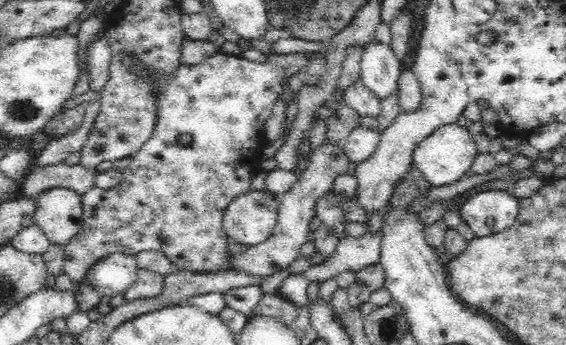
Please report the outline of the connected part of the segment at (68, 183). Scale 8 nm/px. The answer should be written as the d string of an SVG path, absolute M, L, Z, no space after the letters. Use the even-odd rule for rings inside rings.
M59 163L32 172L22 180L21 190L24 196L34 199L41 191L51 187L71 187L82 195L85 191L94 187L95 167L85 168L81 163Z

